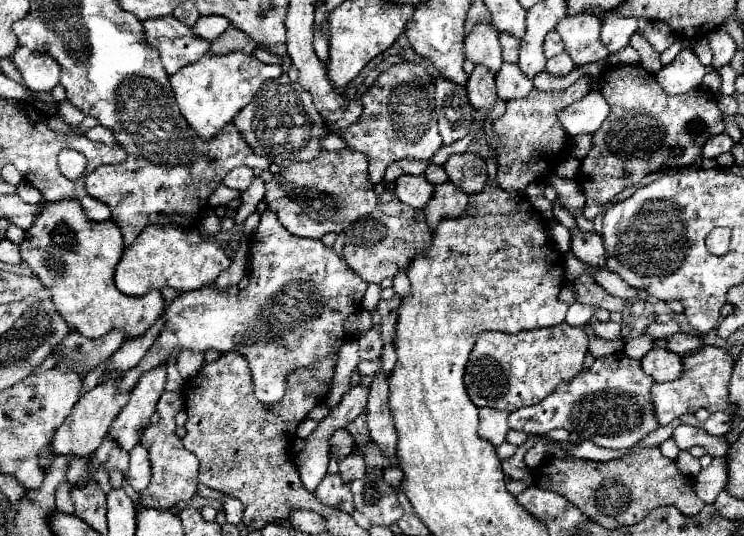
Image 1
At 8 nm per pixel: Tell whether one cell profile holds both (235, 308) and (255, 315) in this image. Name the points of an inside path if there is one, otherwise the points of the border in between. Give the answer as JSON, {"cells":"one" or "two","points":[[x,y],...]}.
{"cells":"one","points":[[244,312]]}

